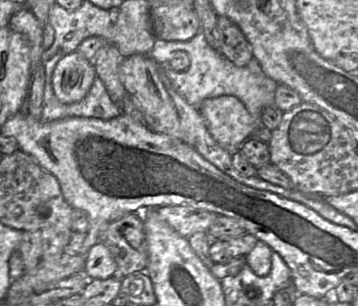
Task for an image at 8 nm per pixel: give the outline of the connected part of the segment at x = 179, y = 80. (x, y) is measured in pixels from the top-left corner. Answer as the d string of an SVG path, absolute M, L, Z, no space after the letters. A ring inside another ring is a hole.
M201 31L188 41L164 41L156 38L149 56L161 66L176 92L197 109L206 99L224 95L233 96L243 102L251 117L261 127L259 122L263 109L274 105L278 83L263 73L253 57L247 66L237 67L212 48ZM177 51L184 51L189 56L190 65L185 71L174 71L167 65L172 54Z

